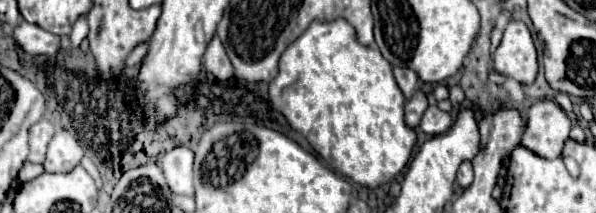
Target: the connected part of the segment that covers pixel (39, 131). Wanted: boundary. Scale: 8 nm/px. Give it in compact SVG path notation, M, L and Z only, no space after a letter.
M46 119L30 127L30 155L28 155L30 163L42 163L42 159L46 157L46 147L54 137L54 131L56 131L54 125Z

